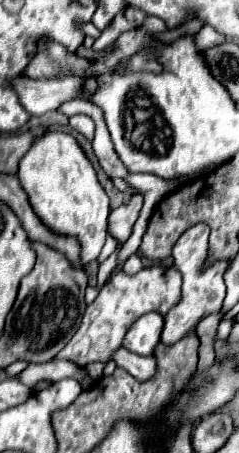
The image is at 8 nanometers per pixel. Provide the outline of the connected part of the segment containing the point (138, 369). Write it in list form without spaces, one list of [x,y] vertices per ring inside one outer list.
[[[119,349],[119,353],[115,353],[113,361],[123,367],[125,371],[129,371],[135,379],[139,381],[147,381],[147,377],[151,379],[151,375],[155,375],[155,369],[157,369],[157,361],[155,357],[139,357],[127,349]]]

